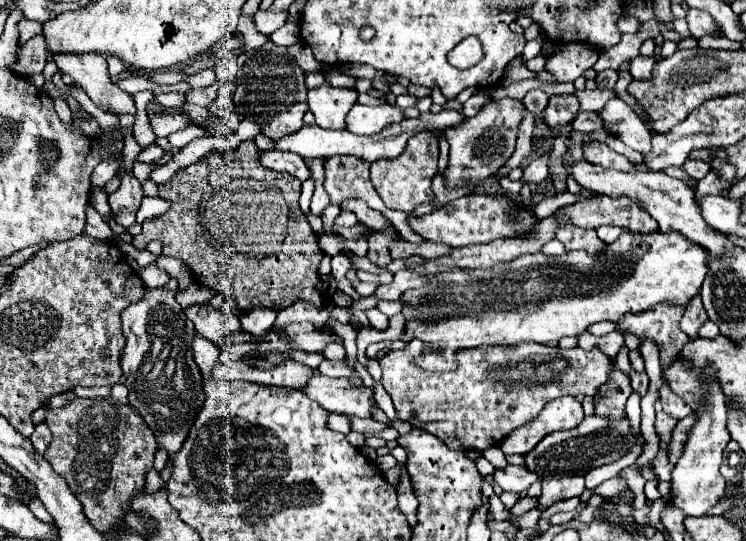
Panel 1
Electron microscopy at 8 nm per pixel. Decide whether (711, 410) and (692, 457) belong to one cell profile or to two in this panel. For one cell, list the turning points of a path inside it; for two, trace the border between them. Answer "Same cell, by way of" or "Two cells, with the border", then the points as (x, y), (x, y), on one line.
Same cell, by way of (700, 433)

